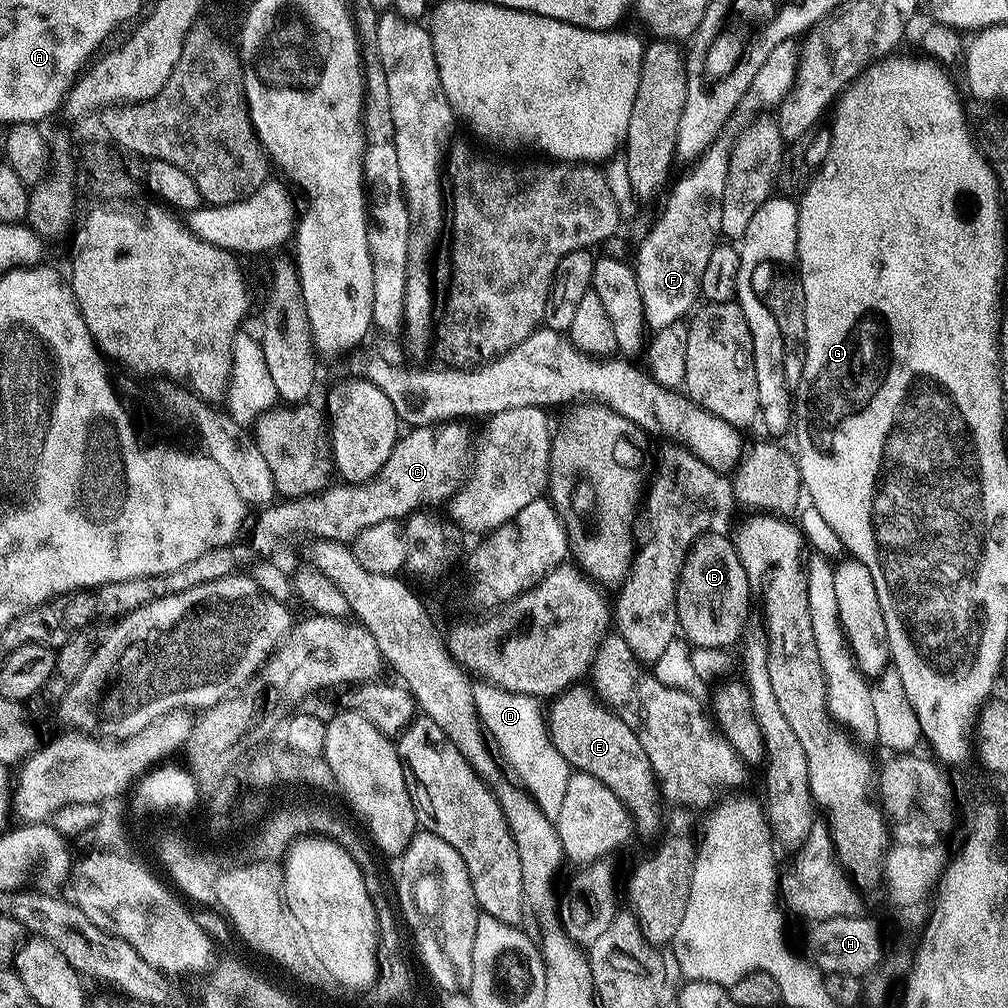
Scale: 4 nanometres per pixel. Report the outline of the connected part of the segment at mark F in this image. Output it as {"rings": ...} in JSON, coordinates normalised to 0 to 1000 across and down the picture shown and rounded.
{"rings":[[[714,141],[707,143],[684,166],[687,168],[668,187],[647,231],[632,250],[630,247],[629,265],[644,326],[663,323],[682,314],[694,294],[694,277],[700,260],[716,238],[716,192],[720,188],[722,172],[722,147],[716,144]]]}

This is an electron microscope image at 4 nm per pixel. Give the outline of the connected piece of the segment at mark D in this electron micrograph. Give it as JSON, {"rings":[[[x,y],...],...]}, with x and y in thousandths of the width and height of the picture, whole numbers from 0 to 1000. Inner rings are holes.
{"rings":[[[472,677],[468,680],[470,700],[476,709],[481,727],[496,741],[495,749],[500,749],[499,757],[512,765],[511,773],[515,775],[528,795],[550,815],[554,812],[554,804],[558,804],[558,791],[562,788],[562,776],[568,763],[563,761],[562,752],[554,748],[550,736],[544,727],[544,716],[541,703],[536,703],[537,695],[531,690],[518,687],[504,687],[491,679]]]}

